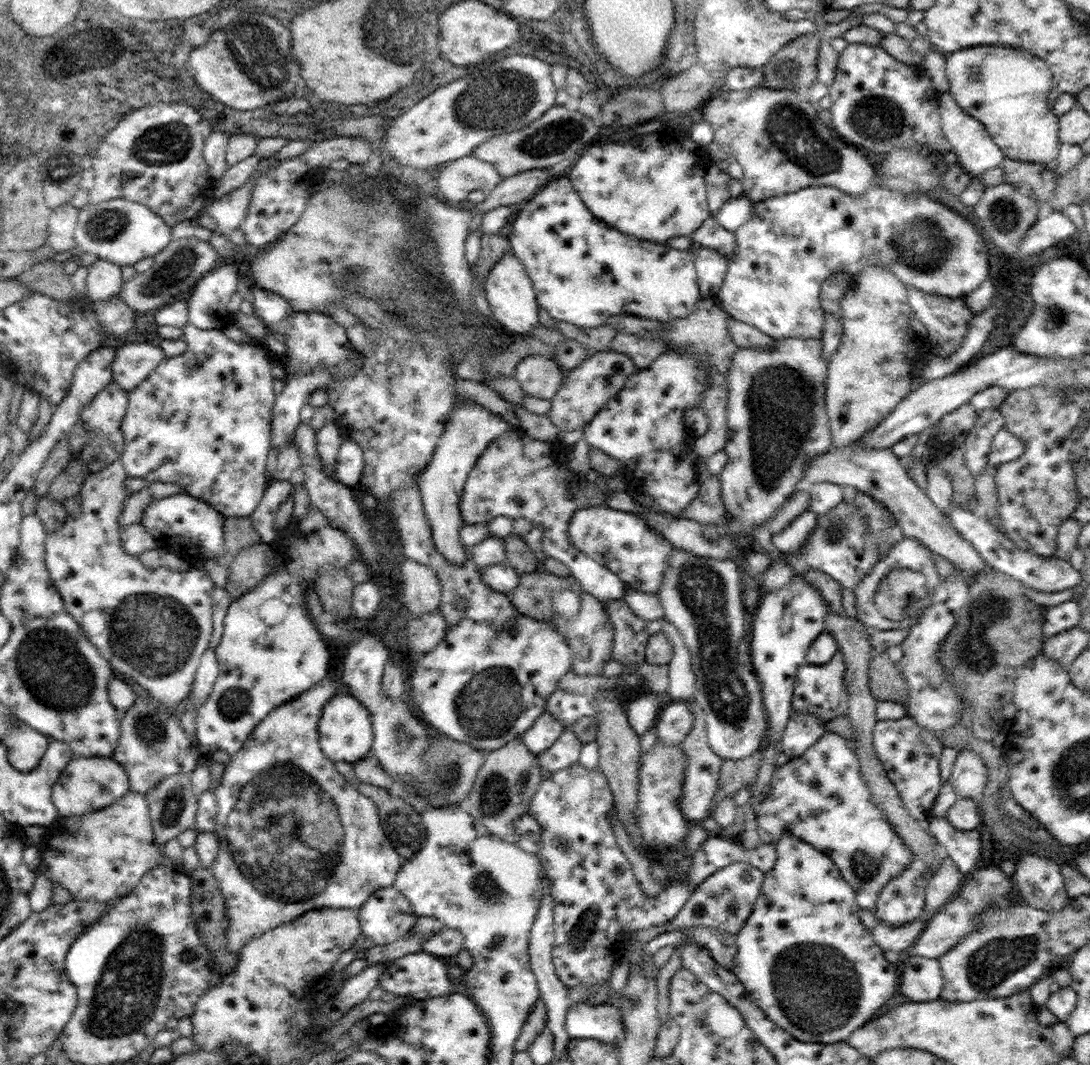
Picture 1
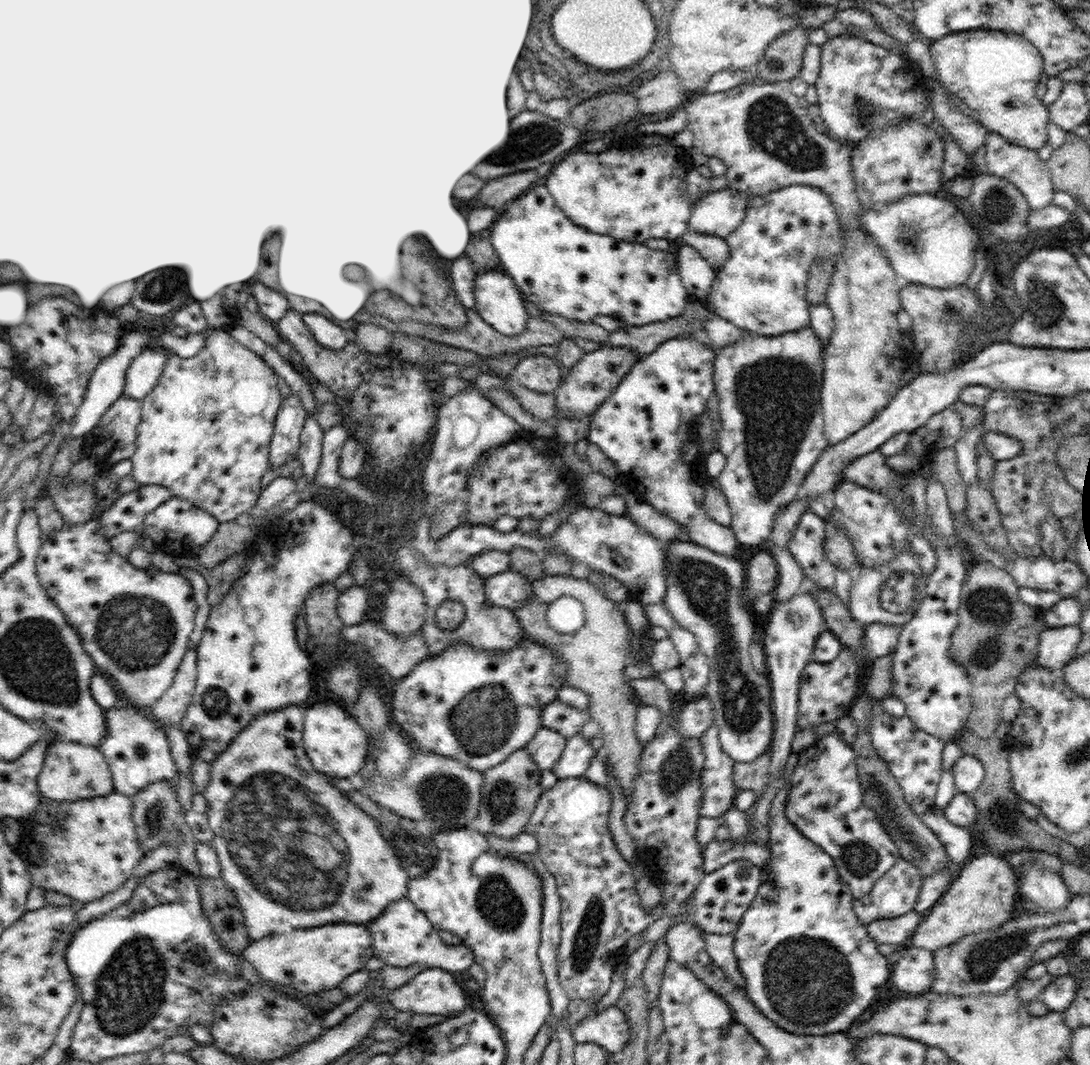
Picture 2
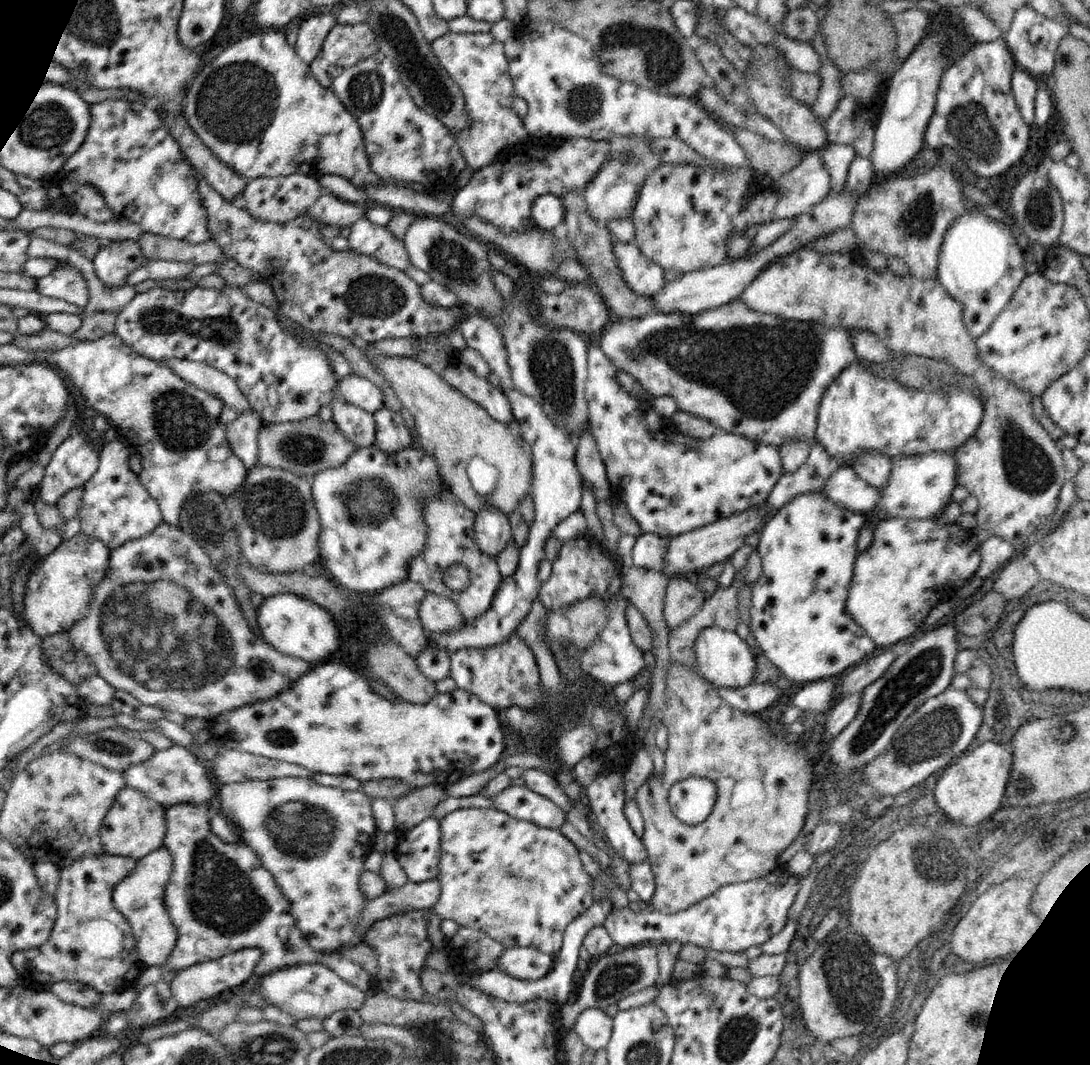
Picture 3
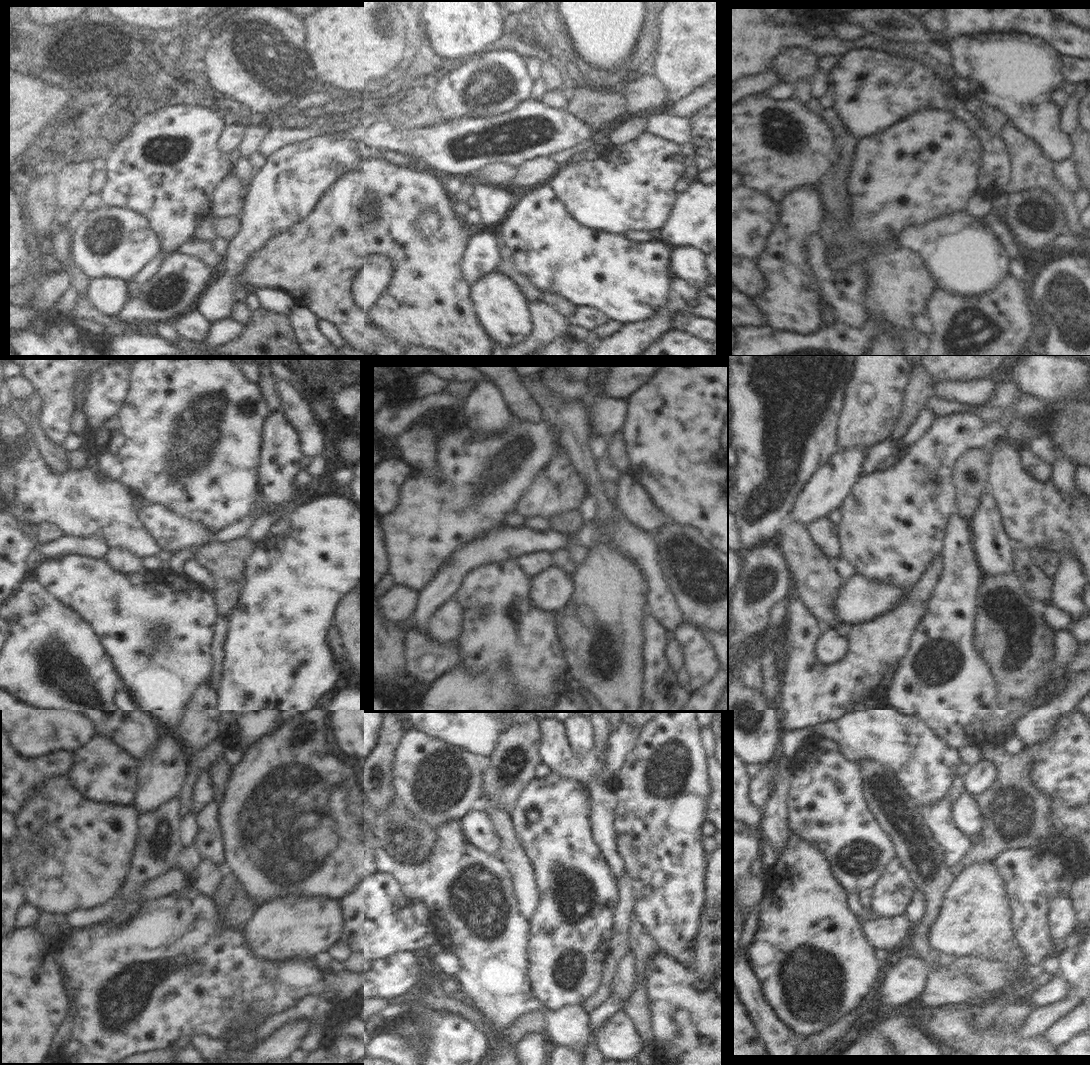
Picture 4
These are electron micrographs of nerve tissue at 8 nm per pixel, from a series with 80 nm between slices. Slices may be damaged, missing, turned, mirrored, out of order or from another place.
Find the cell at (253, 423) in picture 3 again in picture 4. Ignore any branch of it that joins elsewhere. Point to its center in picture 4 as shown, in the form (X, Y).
(477, 825)

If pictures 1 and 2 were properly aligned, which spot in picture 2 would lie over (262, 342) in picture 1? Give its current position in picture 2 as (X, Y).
(269, 341)

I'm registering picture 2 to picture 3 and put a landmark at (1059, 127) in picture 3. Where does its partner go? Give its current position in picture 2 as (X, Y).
(1082, 222)

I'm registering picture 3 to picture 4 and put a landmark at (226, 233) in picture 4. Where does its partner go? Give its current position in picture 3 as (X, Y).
(684, 953)

